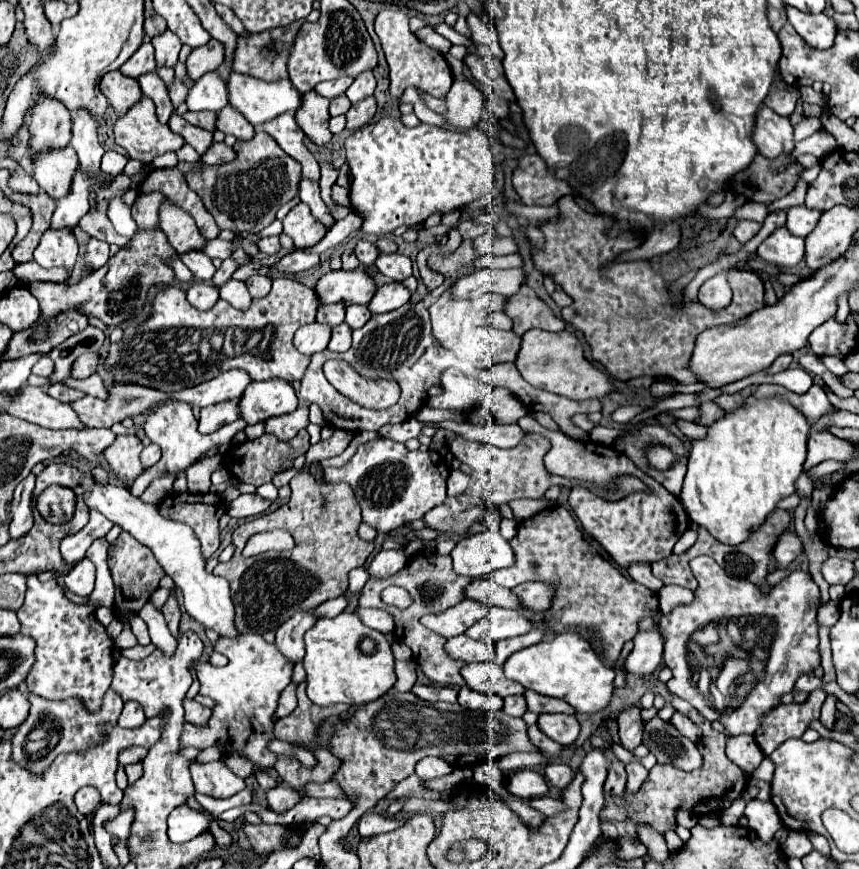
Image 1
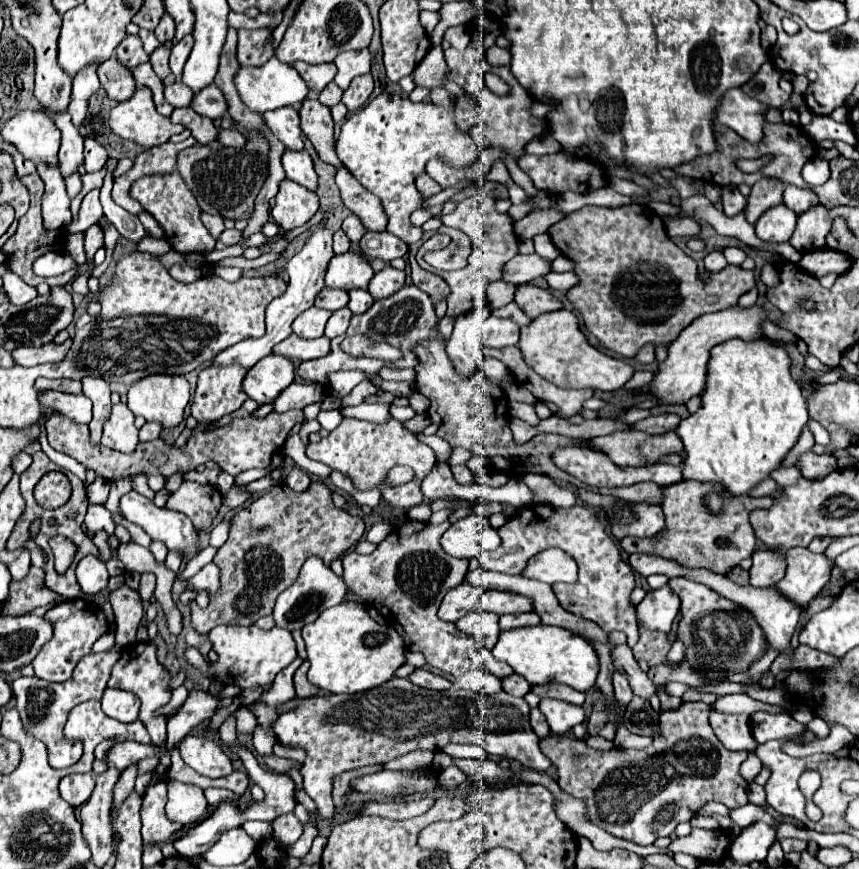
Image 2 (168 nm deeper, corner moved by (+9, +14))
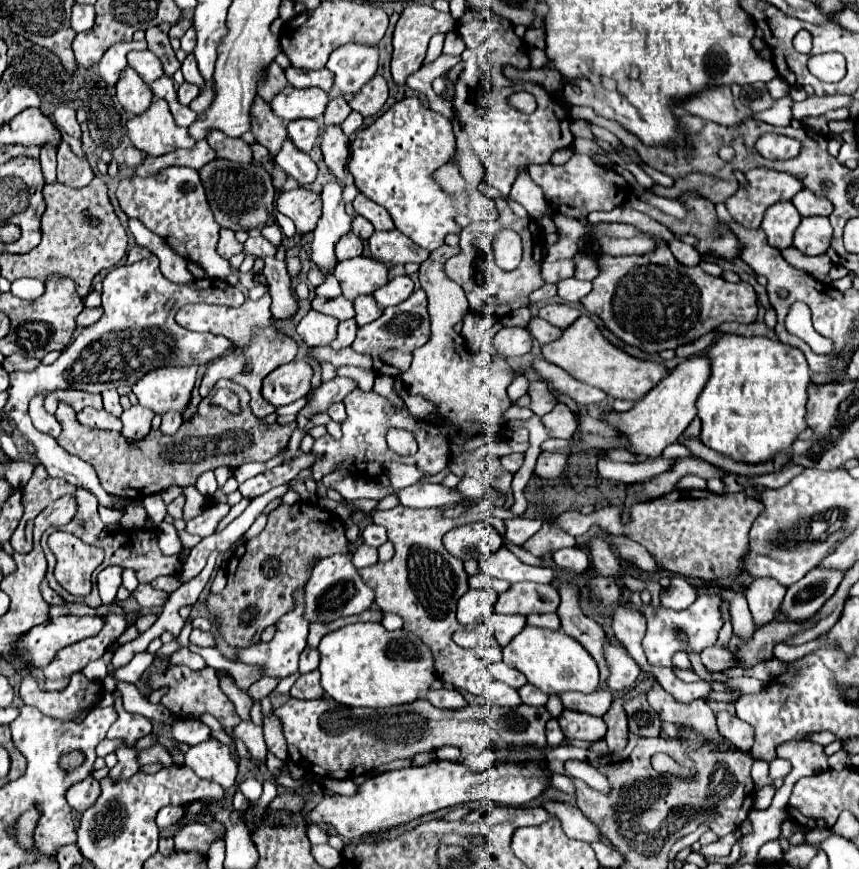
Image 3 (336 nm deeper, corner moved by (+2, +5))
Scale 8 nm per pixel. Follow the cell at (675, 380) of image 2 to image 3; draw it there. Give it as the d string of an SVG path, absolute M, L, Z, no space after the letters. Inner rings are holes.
M691 356L677 364L653 390L649 390L633 410L623 412L623 414L609 414L605 418L607 424L617 428L621 434L629 438L629 450L639 454L639 460L647 458L657 458L665 446L673 444L679 440L679 436L685 432L689 422L697 416L697 398L703 392L707 380L711 376L711 362L709 356Z

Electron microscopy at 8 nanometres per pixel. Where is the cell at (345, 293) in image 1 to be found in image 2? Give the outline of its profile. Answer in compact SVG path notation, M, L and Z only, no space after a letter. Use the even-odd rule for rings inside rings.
M354 251L342 253L342 255L334 255L330 259L328 271L326 271L326 287L334 287L334 289L366 289L368 281L372 279L374 271L370 267L370 263Z

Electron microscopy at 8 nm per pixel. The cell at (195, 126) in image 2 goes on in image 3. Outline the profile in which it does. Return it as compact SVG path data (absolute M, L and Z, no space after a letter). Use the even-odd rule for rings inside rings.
M209 130L205 140L215 150L217 158L221 156L233 162L251 162L251 148L241 138L229 138L219 130Z

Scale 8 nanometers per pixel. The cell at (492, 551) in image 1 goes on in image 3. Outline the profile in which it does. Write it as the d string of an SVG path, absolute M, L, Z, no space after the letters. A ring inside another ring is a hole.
M473 522L447 532L443 544L449 554L467 562L497 552L503 546L503 540L489 522Z

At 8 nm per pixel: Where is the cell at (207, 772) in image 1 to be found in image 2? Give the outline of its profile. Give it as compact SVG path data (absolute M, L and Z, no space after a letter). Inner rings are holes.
M204 735L184 737L178 745L178 751L182 761L204 777L216 779L216 777L226 777L234 771L228 755L212 739Z

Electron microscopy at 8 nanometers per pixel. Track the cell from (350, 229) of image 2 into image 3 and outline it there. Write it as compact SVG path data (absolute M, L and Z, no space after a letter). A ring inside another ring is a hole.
M355 216L353 218L353 234L357 234L361 240L369 240L369 236L373 234L371 222L365 220L363 216Z

